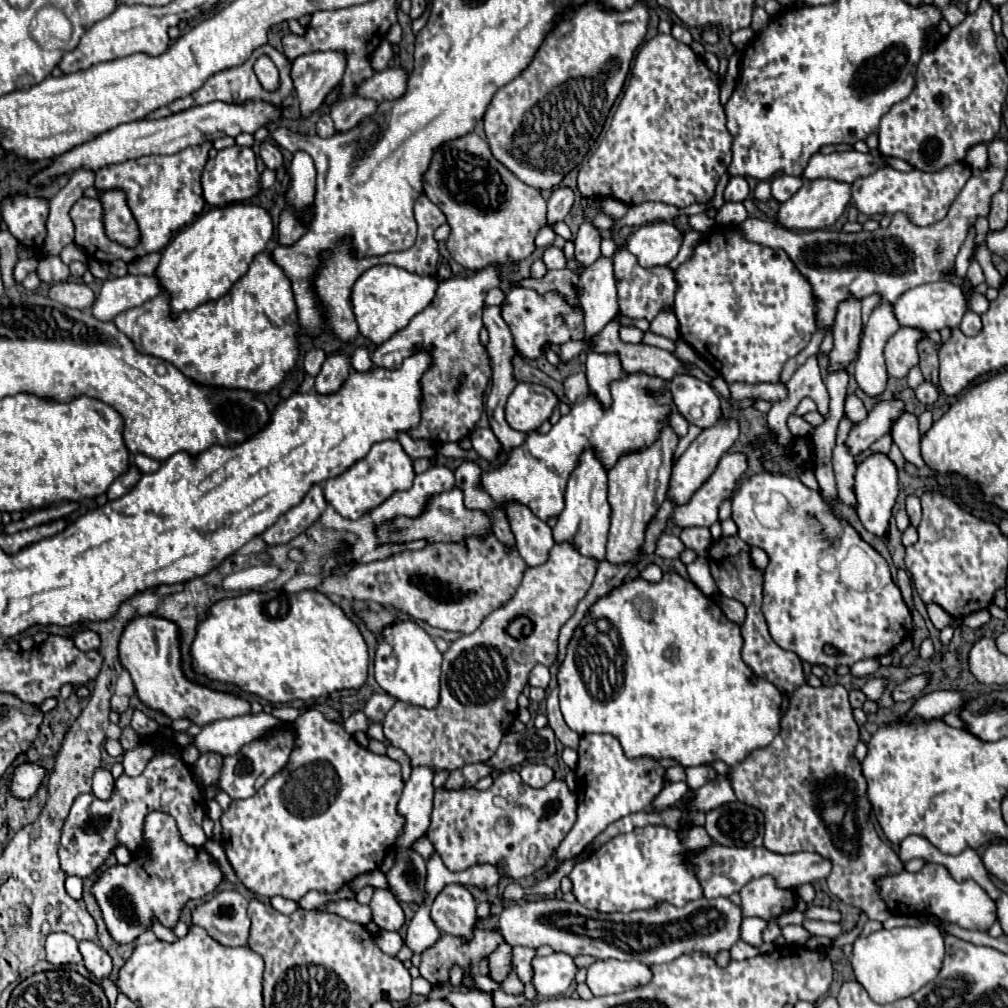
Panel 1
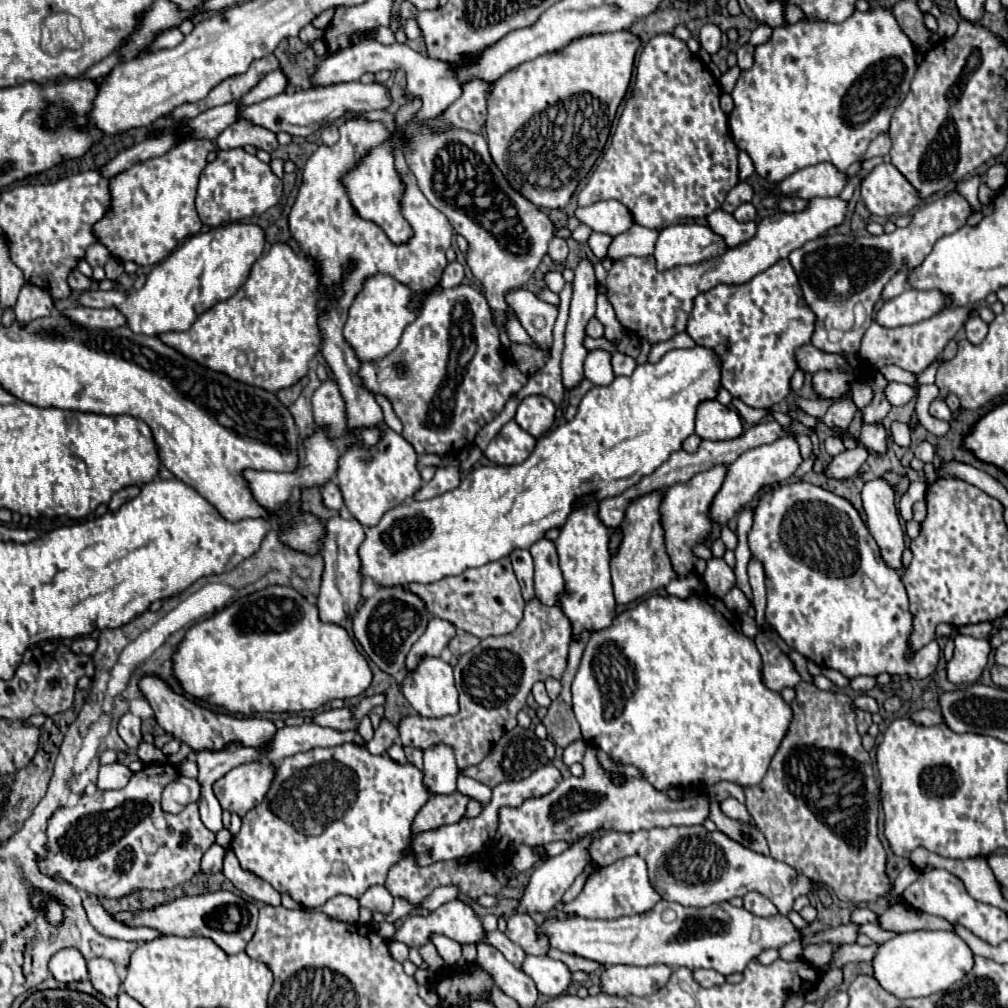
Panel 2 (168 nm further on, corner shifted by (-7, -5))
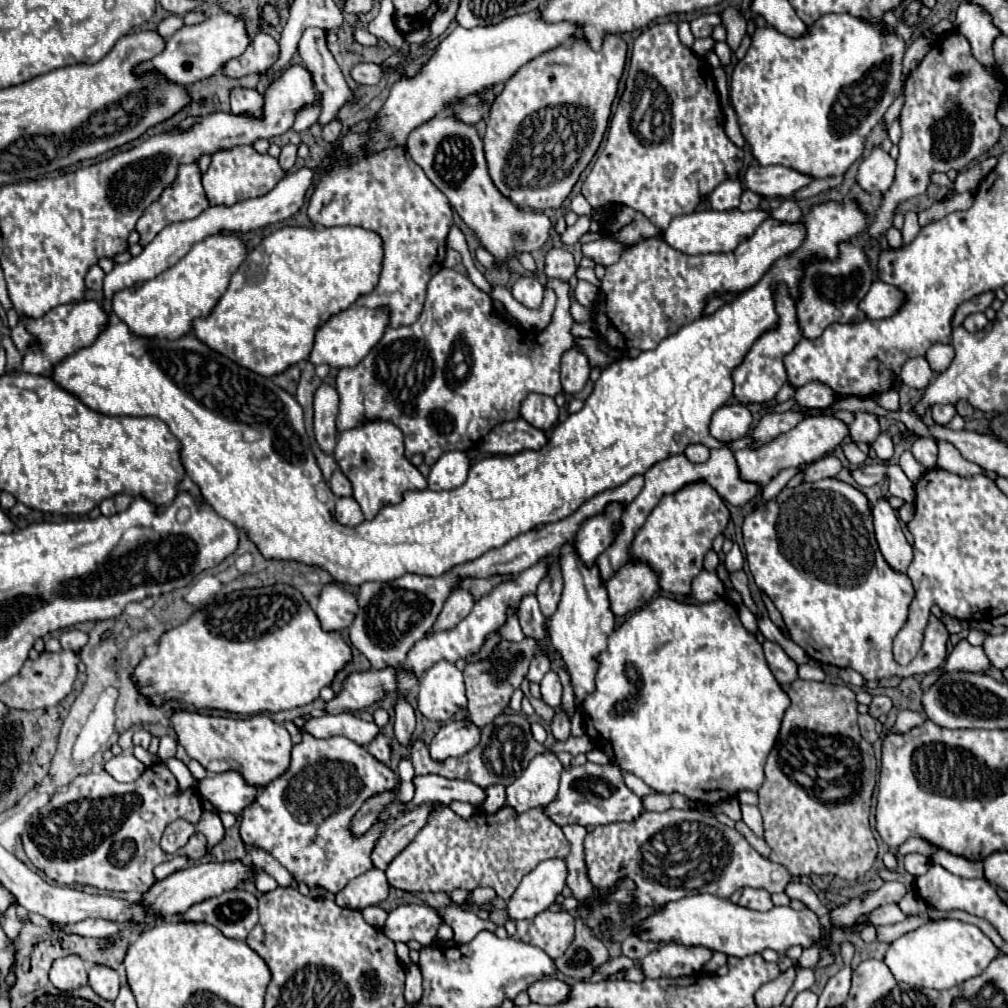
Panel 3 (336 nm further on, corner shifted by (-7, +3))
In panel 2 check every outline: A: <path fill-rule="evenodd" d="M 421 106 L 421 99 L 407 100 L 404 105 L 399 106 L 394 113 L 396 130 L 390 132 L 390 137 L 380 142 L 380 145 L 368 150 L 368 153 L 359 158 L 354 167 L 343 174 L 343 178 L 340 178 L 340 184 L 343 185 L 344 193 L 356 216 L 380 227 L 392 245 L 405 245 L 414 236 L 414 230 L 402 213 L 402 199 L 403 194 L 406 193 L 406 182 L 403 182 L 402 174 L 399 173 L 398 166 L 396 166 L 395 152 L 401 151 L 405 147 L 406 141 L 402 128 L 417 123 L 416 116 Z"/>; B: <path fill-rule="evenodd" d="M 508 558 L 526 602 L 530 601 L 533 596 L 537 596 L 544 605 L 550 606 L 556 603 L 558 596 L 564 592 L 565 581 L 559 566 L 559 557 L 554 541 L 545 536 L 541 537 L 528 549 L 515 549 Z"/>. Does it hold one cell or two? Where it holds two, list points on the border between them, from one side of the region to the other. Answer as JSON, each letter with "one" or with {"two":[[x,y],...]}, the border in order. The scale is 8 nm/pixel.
{"A":"one","B":{"two":[[528,549],[533,562],[535,595]]}}

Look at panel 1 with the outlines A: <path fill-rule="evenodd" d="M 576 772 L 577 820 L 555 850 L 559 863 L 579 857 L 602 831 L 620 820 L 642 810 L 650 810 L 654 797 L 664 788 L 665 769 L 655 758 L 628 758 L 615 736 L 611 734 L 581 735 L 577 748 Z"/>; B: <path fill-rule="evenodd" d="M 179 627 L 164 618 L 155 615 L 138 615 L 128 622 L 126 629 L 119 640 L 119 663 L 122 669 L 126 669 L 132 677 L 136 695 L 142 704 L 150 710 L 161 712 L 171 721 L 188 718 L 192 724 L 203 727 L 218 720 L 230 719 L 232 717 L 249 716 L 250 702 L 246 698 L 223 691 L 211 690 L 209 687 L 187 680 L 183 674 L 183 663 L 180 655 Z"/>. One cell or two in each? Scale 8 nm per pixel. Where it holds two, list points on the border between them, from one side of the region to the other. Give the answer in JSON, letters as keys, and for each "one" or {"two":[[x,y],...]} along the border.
{"A":"one","B":"one"}

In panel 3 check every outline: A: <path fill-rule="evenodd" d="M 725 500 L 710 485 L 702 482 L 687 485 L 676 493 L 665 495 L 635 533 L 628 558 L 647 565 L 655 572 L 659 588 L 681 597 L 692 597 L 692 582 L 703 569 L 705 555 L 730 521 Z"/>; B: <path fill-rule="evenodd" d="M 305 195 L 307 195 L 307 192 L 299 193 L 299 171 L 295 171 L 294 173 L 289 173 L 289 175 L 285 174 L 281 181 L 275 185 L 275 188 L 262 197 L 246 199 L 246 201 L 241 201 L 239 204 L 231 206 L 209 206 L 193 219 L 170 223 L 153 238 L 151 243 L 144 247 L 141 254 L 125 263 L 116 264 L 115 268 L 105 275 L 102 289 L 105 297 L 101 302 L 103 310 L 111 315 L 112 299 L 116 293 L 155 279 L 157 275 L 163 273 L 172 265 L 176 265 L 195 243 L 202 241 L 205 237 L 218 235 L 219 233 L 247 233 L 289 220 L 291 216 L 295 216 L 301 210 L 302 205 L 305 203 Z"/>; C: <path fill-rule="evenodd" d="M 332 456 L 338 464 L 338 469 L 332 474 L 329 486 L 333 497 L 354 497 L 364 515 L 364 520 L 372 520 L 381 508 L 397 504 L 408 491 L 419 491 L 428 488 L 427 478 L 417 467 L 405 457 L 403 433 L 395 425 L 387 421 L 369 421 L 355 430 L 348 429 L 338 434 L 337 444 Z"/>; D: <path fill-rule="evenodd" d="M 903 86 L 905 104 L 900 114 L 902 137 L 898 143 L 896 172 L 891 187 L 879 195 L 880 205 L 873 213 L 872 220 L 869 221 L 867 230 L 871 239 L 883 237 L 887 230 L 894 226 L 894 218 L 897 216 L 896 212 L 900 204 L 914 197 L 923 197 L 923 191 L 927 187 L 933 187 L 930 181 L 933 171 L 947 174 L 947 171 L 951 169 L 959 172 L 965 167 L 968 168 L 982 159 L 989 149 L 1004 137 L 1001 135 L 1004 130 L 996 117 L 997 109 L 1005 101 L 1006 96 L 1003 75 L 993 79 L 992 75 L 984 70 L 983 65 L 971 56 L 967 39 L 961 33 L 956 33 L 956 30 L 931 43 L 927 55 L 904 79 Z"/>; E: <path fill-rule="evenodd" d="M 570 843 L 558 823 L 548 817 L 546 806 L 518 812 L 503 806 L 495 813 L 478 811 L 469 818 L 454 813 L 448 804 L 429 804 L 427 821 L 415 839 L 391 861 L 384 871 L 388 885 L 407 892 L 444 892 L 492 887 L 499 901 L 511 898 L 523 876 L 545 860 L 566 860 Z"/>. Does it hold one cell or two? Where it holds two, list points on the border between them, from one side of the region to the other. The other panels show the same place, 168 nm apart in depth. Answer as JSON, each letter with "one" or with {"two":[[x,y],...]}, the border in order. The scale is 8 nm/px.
{"A":"one","B":"one","C":{"two":[[338,468],[351,483],[352,496]]},"D":"one","E":"one"}

